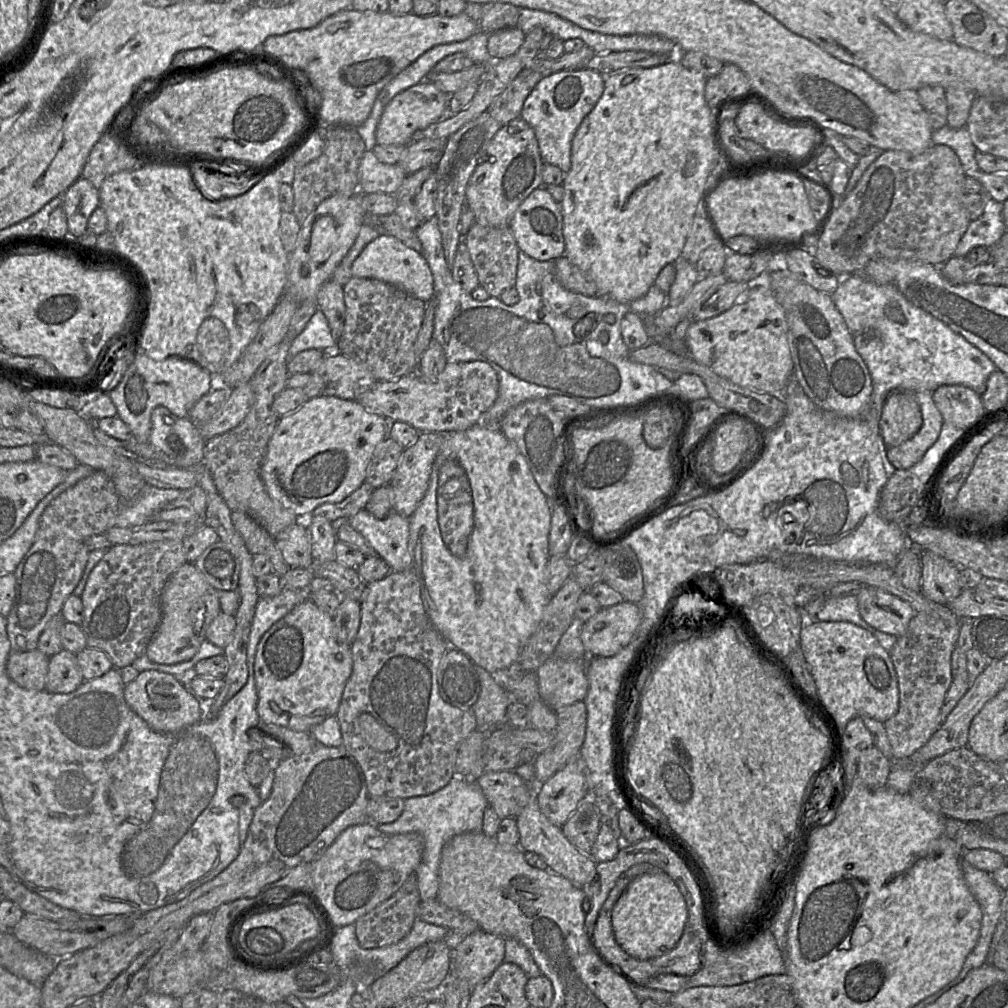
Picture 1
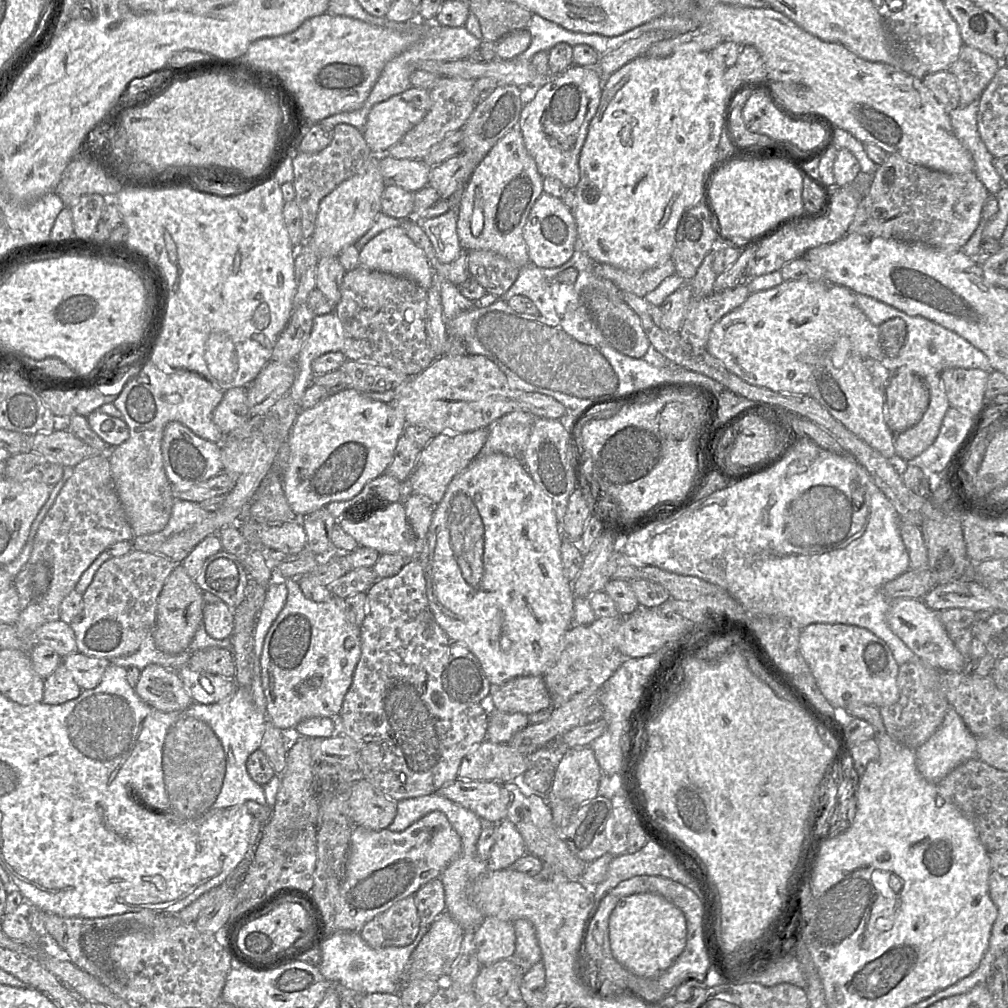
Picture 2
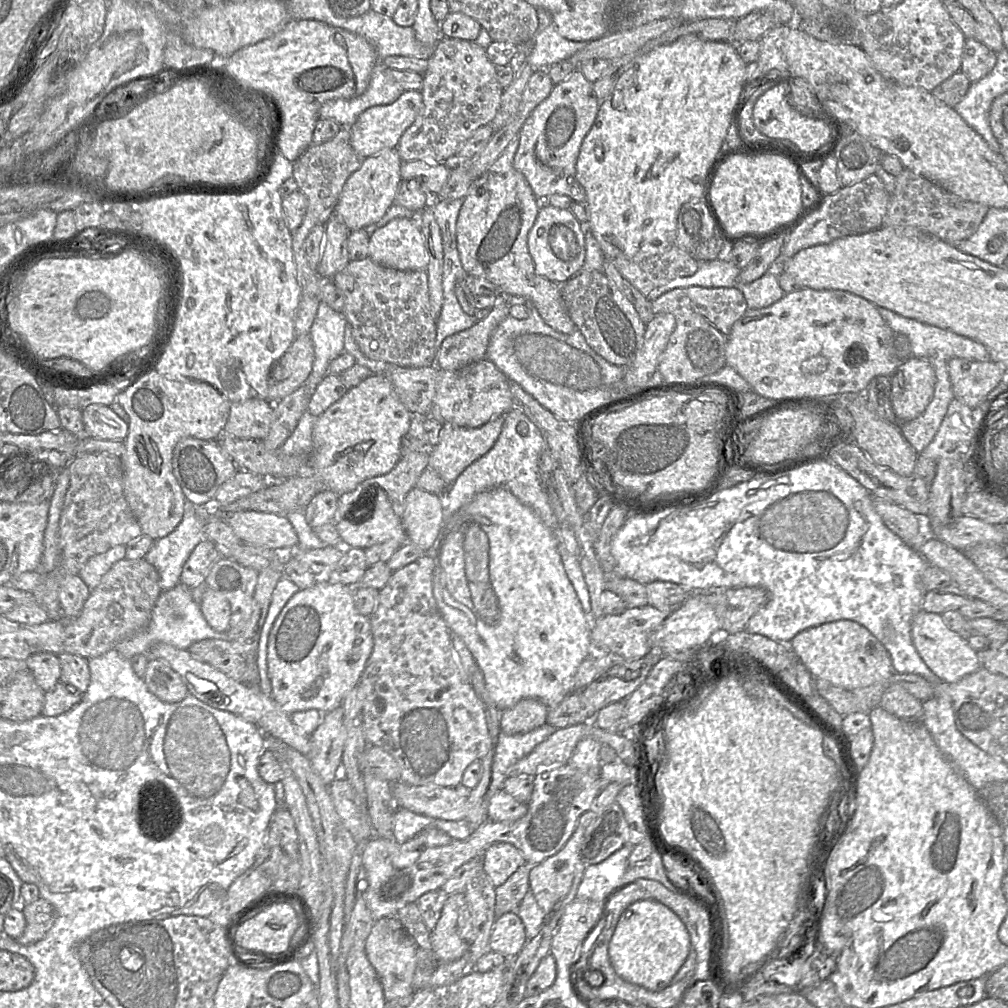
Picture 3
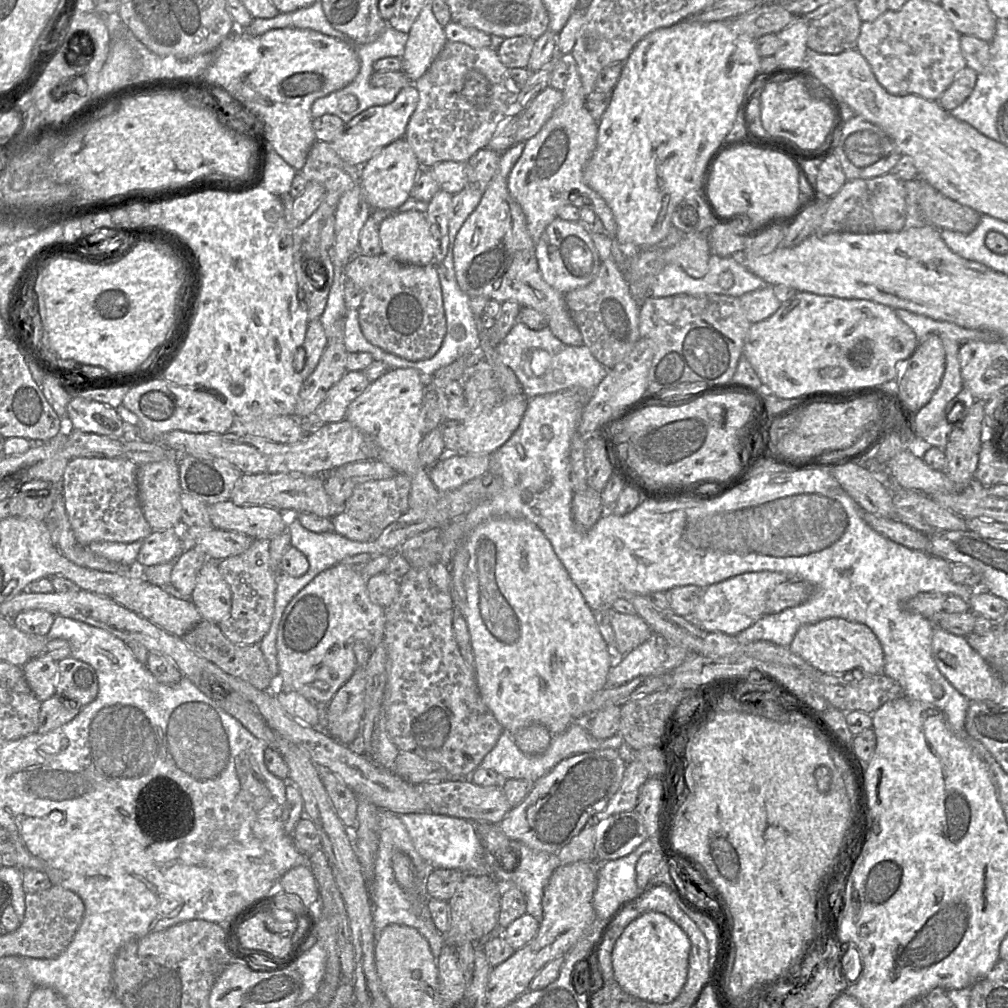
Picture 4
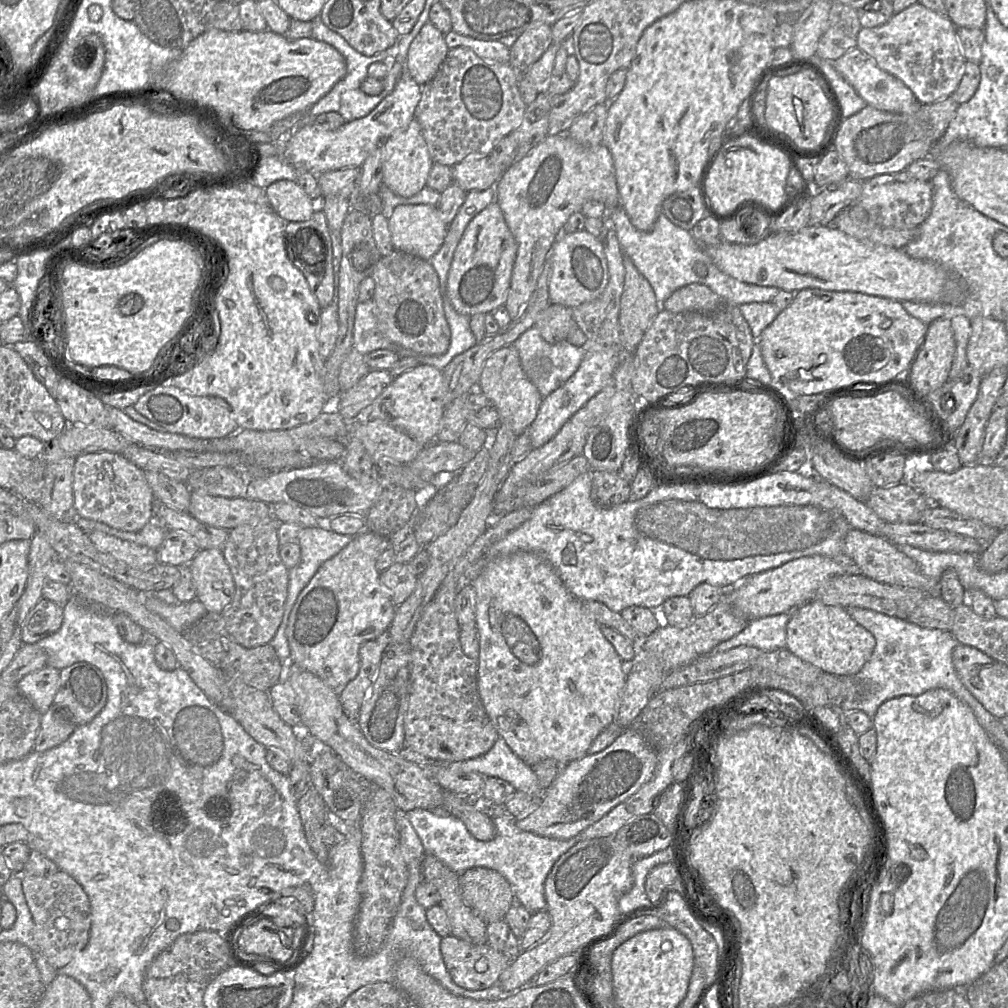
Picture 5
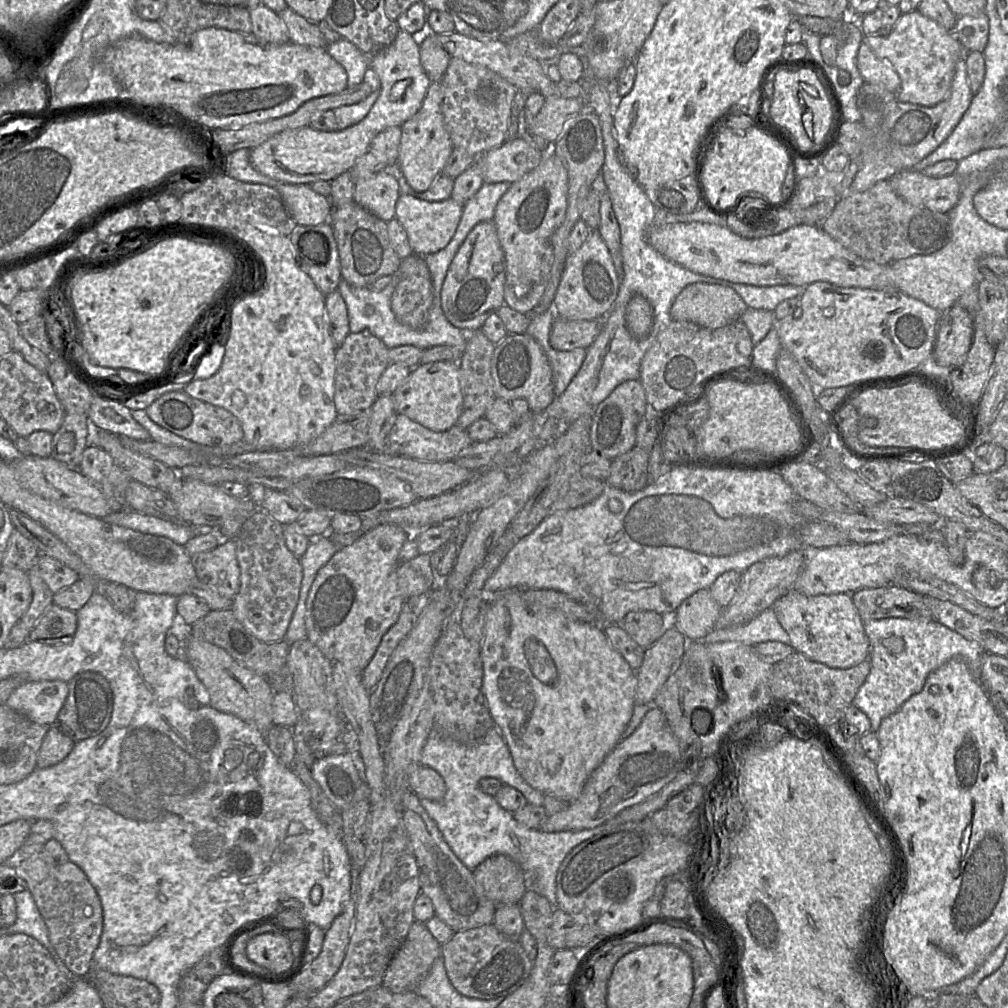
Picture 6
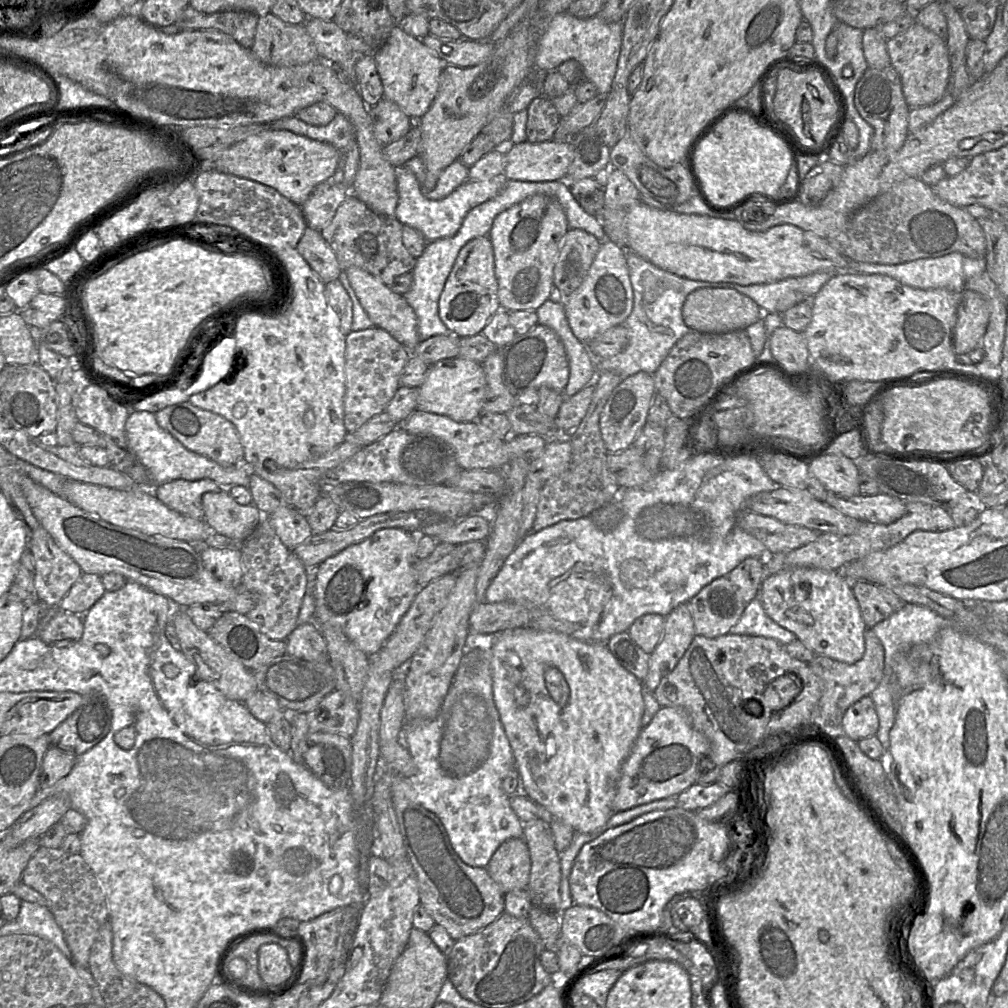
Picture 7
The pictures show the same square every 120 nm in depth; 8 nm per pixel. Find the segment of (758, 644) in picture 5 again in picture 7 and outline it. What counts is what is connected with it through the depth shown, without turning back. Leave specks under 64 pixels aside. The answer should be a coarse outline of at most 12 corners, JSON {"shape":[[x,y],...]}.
{"shape":[[759,598],[746,605],[729,634],[772,638],[783,645],[793,632],[766,614]]}

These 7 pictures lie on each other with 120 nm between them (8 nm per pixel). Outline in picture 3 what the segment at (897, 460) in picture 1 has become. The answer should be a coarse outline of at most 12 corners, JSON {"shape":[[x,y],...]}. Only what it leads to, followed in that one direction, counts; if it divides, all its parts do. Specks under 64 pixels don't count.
{"shape":[[942,357],[936,374],[932,401],[920,416],[900,424],[917,453],[933,440],[955,398]]}

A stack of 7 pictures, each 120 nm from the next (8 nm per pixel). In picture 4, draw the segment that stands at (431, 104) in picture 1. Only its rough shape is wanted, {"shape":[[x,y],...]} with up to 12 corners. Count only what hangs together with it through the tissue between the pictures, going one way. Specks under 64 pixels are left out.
{"shape":[[414,84],[369,107],[331,142],[361,167],[404,137],[418,102]]}

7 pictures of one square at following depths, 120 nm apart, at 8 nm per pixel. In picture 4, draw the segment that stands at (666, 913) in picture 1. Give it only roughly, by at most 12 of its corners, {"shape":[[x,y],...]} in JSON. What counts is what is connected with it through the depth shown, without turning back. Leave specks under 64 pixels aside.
{"shape":[[636,911],[611,955],[626,993],[672,1002],[687,980],[689,937]]}

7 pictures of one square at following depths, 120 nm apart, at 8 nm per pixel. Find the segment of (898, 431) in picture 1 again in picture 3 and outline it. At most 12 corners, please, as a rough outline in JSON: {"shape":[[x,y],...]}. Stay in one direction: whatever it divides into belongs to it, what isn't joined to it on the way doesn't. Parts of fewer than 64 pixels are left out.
{"shape":[[912,357],[891,375],[899,424],[932,401],[935,370]]}

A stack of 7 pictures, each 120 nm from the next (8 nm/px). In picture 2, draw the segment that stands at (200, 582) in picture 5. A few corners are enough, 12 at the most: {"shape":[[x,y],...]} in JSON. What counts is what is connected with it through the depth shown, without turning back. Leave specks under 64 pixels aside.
{"shape":[[222,600],[203,608],[210,637],[227,640],[234,629],[234,610]]}

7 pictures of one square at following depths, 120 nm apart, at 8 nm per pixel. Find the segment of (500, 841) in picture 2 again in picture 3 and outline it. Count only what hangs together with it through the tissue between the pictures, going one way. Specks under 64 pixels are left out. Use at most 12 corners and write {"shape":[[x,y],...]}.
{"shape":[[509,842],[492,843],[483,870],[495,887],[526,860]]}

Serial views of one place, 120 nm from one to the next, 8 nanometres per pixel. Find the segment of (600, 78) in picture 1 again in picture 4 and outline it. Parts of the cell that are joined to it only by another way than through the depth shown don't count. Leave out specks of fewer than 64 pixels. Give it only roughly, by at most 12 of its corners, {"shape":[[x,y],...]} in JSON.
{"shape":[[569,60],[560,104],[507,179],[535,245],[568,204],[610,207],[583,180],[598,122]]}

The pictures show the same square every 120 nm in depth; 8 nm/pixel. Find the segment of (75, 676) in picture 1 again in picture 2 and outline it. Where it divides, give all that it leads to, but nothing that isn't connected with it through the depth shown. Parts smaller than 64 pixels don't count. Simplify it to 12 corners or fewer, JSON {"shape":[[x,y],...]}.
{"shape":[[61,663],[44,680],[42,702],[60,705],[82,689]]}

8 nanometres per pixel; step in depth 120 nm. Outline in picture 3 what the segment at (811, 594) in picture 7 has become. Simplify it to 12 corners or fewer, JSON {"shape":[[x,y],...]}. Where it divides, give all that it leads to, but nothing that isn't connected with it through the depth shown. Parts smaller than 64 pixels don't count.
{"shape":[[852,620],[810,627],[791,649],[815,678],[848,690],[896,673]]}

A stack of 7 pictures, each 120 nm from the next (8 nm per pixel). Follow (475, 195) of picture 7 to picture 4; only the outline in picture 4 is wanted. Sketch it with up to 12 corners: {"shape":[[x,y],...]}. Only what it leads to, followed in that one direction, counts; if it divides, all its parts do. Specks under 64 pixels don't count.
{"shape":[[399,212],[379,224],[382,252],[432,264],[425,213]]}

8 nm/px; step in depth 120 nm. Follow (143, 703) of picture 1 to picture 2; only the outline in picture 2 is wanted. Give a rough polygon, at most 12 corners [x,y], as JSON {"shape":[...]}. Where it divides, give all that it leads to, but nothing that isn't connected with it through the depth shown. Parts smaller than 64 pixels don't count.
{"shape":[[141,671],[134,690],[163,712],[193,702],[177,671]]}

